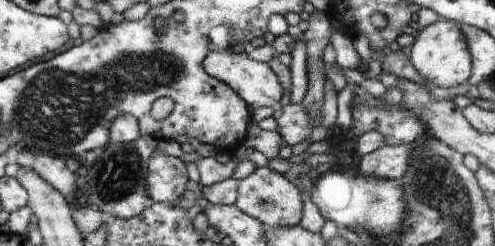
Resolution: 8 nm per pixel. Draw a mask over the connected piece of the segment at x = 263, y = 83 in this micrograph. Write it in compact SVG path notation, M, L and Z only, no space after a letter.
M215 50L210 52L205 58L205 69L211 76L230 85L247 104L251 105L252 109L260 105L265 106L265 108L267 106L276 108L277 102L283 96L281 82L275 76L275 72L271 70L271 66L268 63L249 58L245 51L232 52L231 50L221 50L219 52L219 50Z

